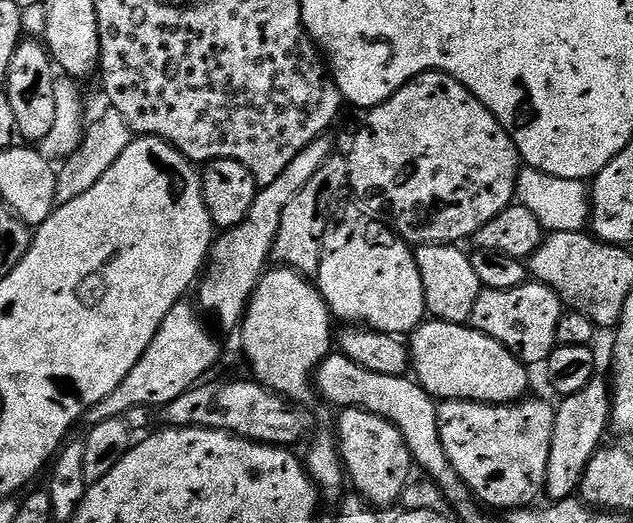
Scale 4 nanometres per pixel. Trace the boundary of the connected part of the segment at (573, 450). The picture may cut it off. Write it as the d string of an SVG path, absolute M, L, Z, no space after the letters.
M597 375L582 391L563 398L555 406L554 435L550 435L550 463L546 463L544 489L549 502L573 496L582 483L582 475L590 459L602 447L604 432L610 429L612 419L612 390L609 382Z

